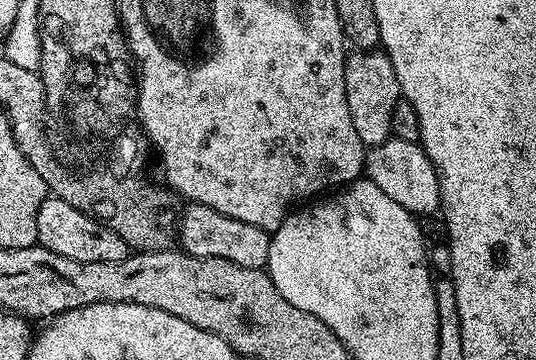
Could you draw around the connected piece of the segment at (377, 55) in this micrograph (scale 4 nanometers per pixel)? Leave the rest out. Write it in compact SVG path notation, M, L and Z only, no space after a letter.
M353 49L345 57L345 88L347 89L347 109L351 109L351 121L355 124L355 133L366 148L379 145L391 138L391 113L402 99L401 86L395 73L395 65L381 49Z

